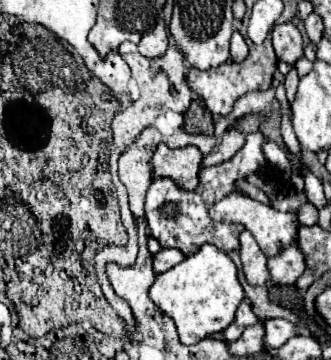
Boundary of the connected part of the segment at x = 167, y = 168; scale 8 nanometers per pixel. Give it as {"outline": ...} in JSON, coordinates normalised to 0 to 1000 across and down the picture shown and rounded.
{"outline":[[[483,400],[459,433],[459,489],[514,494],[538,522],[586,528],[598,517],[604,450],[610,428],[592,406],[520,417],[502,400]]]}

